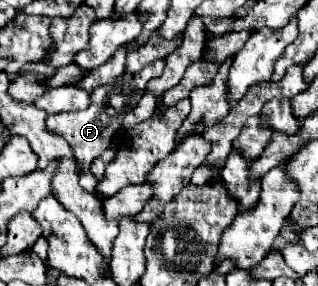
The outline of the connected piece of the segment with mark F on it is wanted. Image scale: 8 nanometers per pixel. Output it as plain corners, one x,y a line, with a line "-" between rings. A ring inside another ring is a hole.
155,60
149,66
145,66
143,70
139,70
137,74
123,74
119,78
115,78
117,84
107,84
107,86
99,86
93,90
91,94
91,106
87,110
81,112
61,112
61,114
51,114
47,118
47,130
55,130
55,134
63,136
69,146
73,148
73,156
77,160
79,166
79,184
83,190
93,192
95,190
95,176
91,174
89,166
91,162
109,148
113,134
121,128
121,116
127,114
127,110
131,110
139,98
143,96
143,90
147,88
147,82
151,78
157,78
165,68
165,60

